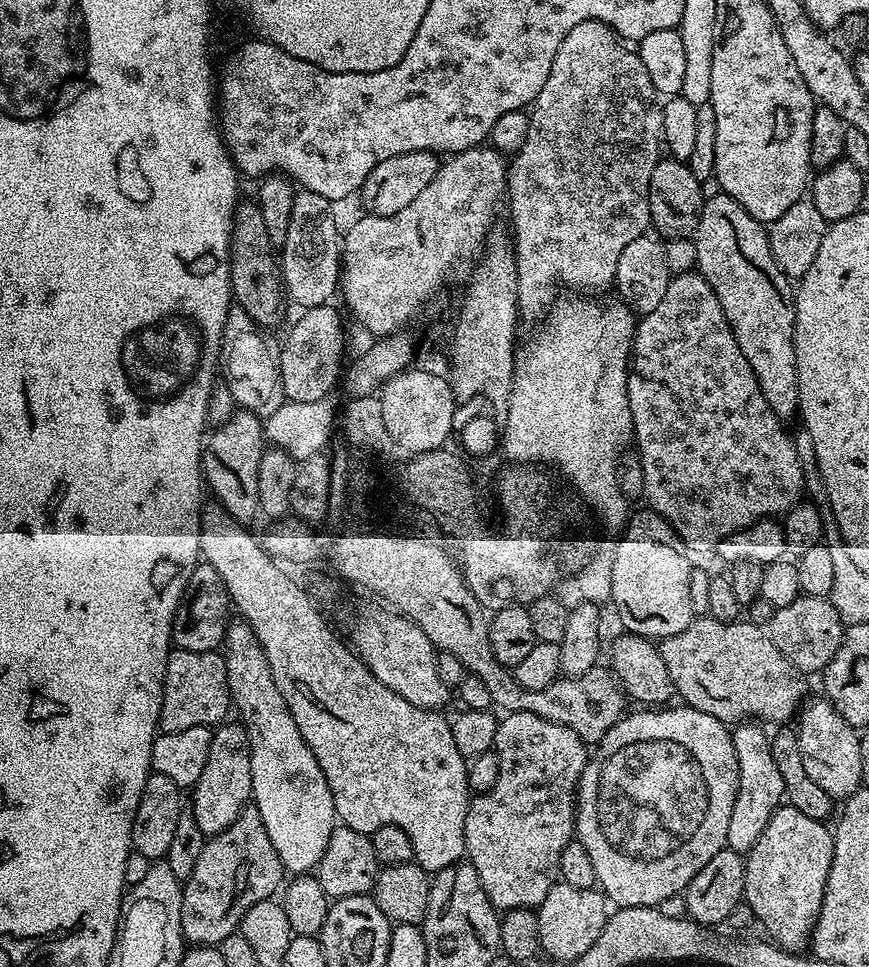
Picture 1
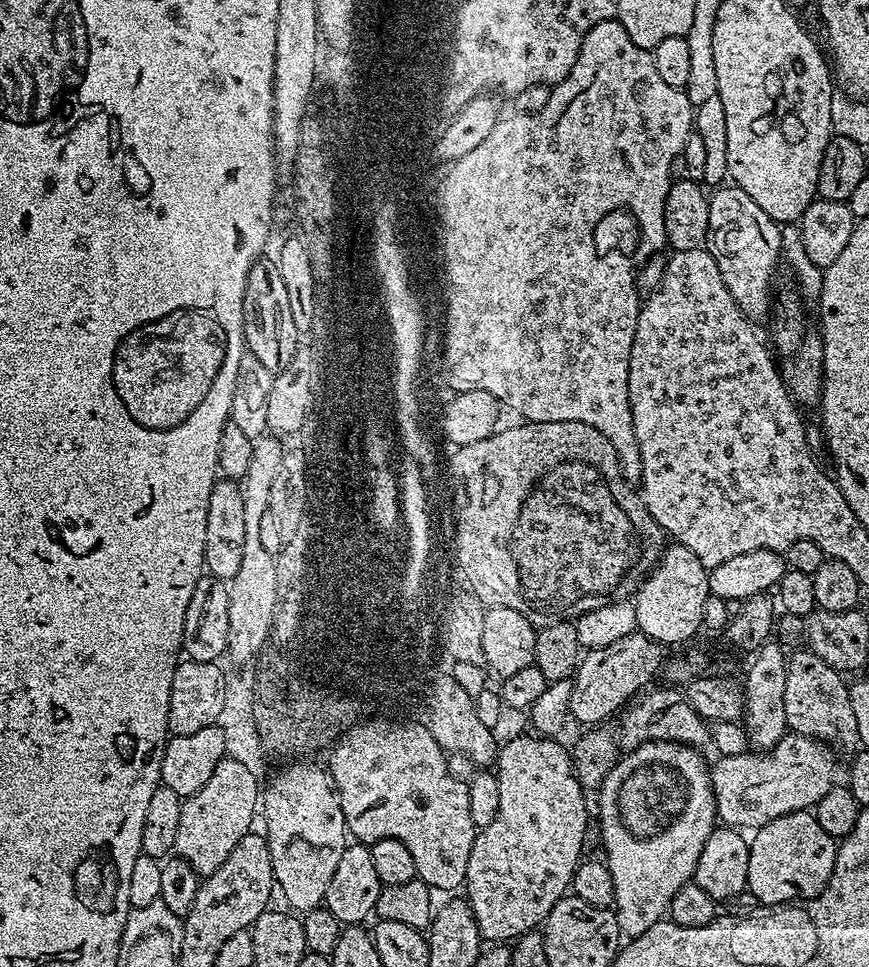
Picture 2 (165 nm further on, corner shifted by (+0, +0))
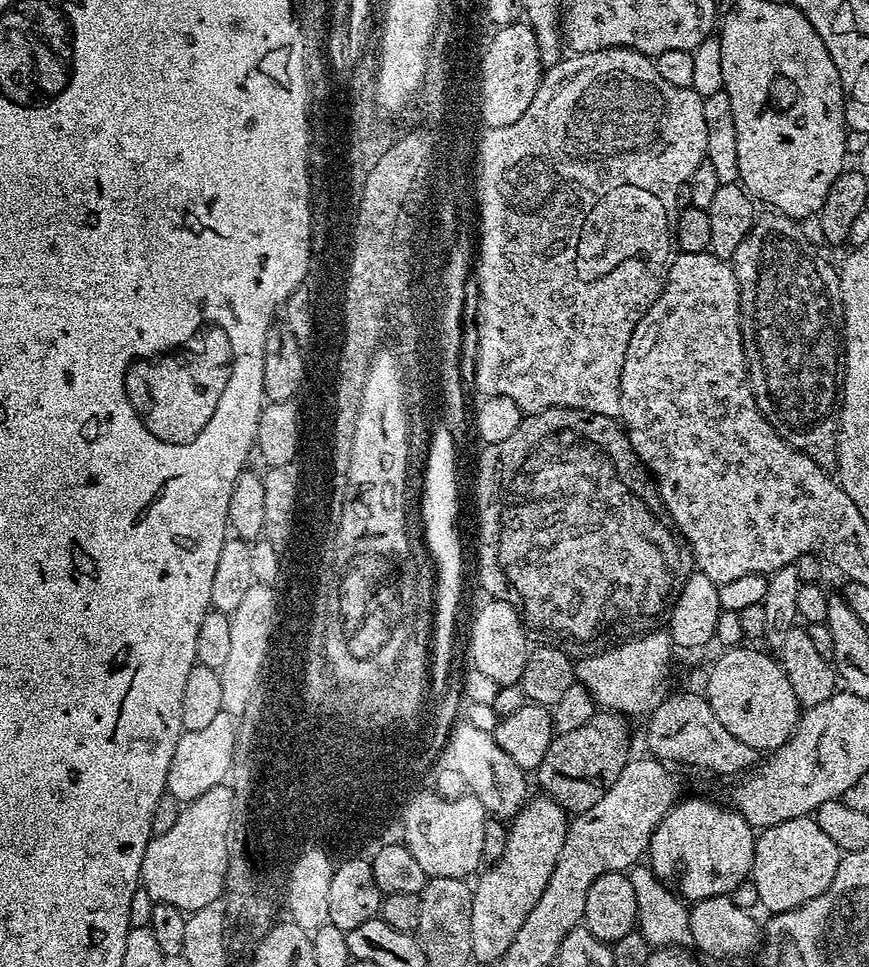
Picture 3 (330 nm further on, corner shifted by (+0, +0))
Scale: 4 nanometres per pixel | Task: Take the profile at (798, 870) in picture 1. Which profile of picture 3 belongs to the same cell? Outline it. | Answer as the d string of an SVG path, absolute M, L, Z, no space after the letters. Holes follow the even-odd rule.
M799 816L763 829L756 837L750 877L754 886L758 886L759 907L769 908L767 911L772 914L789 912L818 898L818 894L822 894L830 886L830 882L834 882L834 874L838 870L841 855L840 848L834 846L834 842L822 831L822 826L818 826L818 822L812 816Z

